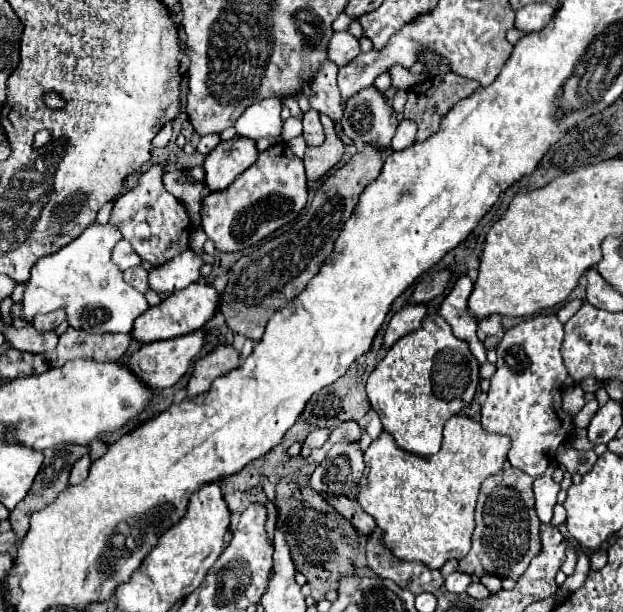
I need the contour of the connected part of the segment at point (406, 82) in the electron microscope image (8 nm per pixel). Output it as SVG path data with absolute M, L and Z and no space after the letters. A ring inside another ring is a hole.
M403 67L391 69L389 75L391 75L391 79L393 79L393 87L397 87L397 89L411 89L413 85L425 81L423 75L413 75L411 71L407 71L407 69L403 69Z

